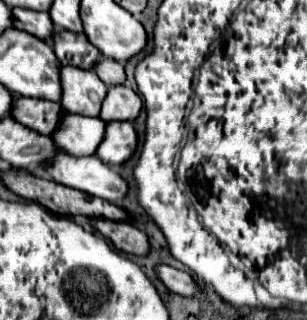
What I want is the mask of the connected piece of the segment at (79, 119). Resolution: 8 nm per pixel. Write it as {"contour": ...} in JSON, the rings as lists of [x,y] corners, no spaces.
{"contour":[[[64,112],[62,126],[54,132],[56,144],[72,156],[96,156],[100,142],[104,140],[106,124],[100,118],[88,118]]]}

